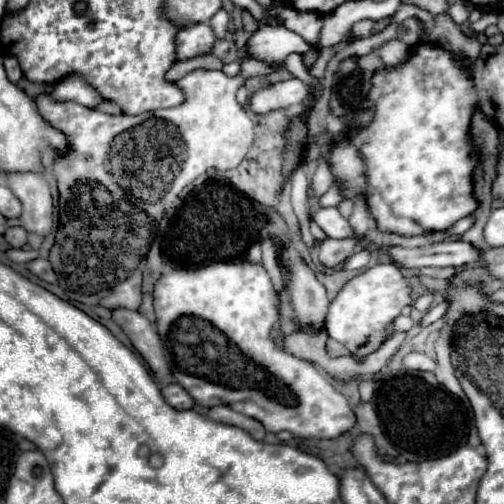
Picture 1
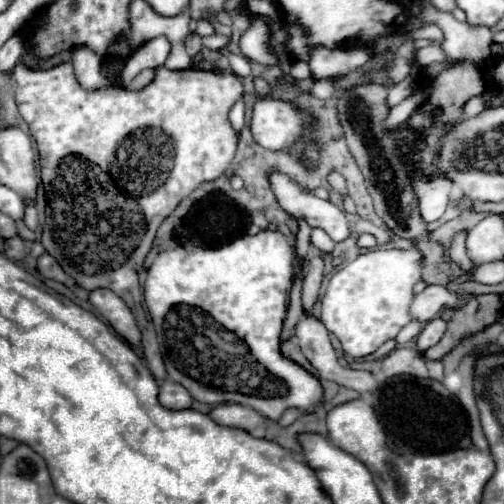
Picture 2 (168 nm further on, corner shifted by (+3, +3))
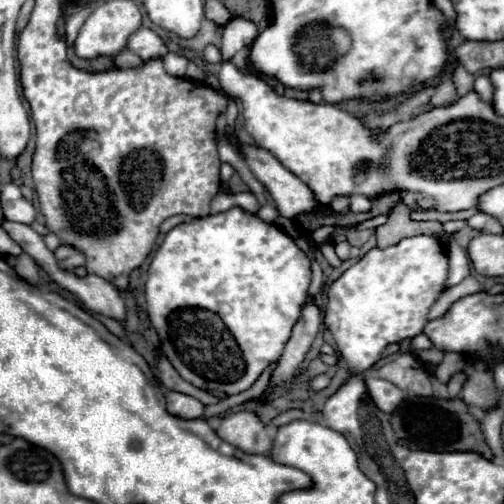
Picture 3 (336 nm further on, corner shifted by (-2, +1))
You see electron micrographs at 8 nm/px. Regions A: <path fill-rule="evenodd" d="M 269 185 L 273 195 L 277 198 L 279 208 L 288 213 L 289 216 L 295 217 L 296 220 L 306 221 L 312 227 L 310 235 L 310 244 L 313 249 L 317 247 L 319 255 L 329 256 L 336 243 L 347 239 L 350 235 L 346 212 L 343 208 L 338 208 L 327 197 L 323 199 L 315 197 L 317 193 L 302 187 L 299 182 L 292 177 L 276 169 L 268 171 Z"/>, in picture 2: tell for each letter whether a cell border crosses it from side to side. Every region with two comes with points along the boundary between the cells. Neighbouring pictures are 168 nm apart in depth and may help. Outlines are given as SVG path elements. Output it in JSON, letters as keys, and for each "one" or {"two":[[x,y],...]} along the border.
{"A":{"two":[[312,228],[321,228],[335,243]]}}

